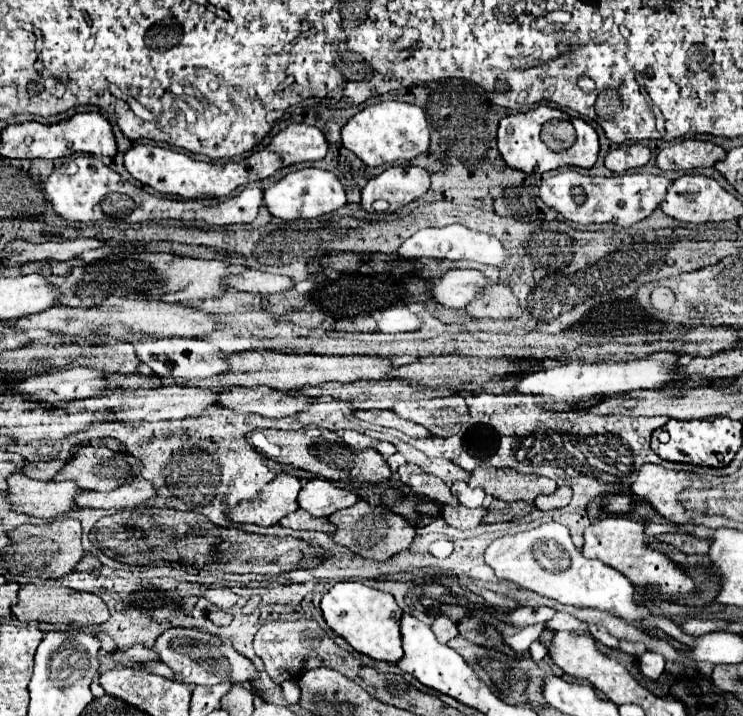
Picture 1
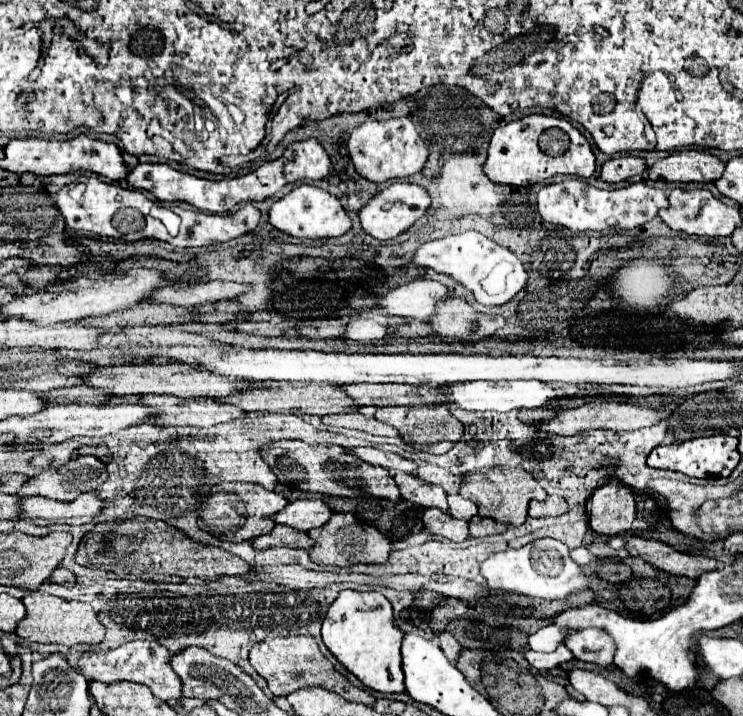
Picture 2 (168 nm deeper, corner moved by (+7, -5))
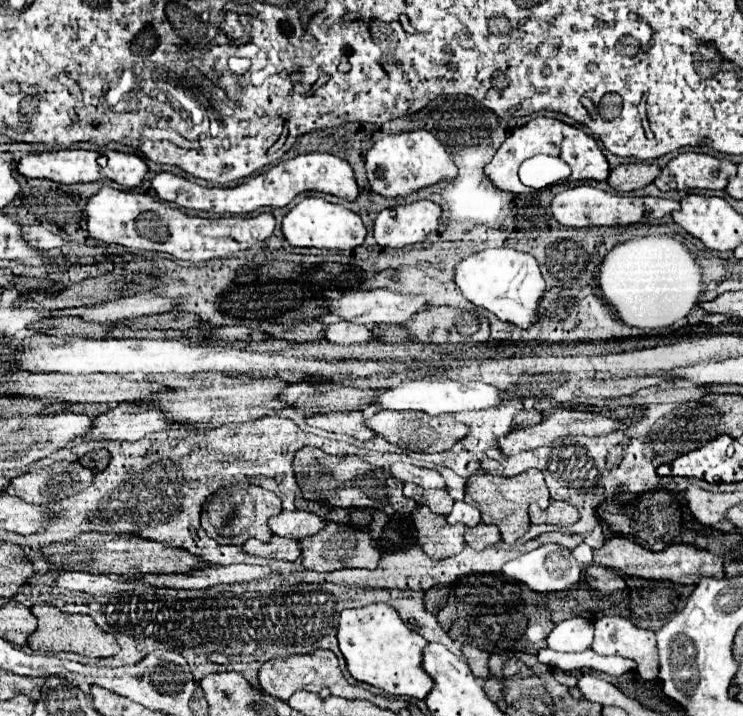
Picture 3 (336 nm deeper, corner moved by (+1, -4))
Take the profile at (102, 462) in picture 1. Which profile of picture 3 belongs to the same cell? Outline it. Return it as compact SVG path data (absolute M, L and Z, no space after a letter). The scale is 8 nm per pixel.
M53 463L43 469L31 469L5 487L3 493L15 495L33 505L49 505L77 491L83 491L93 481L93 471L81 463Z

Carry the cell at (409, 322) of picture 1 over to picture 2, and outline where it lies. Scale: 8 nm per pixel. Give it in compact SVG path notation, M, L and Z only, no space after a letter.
M359 318L347 324L347 332L343 338L357 340L357 342L371 342L371 340L383 340L387 338L387 326L379 324L373 318Z

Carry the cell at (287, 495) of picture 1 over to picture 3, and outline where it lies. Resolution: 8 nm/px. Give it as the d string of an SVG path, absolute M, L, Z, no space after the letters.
M235 483L221 487L215 495L211 495L201 513L201 527L209 537L223 545L243 545L247 539L255 537L259 541L269 541L273 537L267 519L281 513L281 499L273 491L265 491L257 485Z

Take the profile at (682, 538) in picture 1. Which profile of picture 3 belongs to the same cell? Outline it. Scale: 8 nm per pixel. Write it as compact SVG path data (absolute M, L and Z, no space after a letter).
M611 537L603 543L601 549L593 551L595 555L595 565L601 567L609 567L619 571L623 577L641 577L641 579L651 579L651 581L671 581L671 583L679 583L679 585L697 585L703 577L715 577L721 579L723 577L723 563L725 559L719 555L713 555L709 551L697 549L695 545L669 545L665 551L661 553L653 553L645 547L641 547L639 543L633 543L625 537Z

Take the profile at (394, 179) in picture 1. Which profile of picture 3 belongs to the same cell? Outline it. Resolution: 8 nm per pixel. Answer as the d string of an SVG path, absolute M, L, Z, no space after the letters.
M415 201L409 205L397 205L381 211L373 233L381 247L401 249L415 243L423 243L437 231L441 207L431 201Z

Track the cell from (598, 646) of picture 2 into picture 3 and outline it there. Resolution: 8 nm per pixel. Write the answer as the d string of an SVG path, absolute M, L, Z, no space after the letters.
M601 617L595 623L595 641L591 649L599 655L619 655L637 663L637 673L645 681L659 675L655 633L635 627L623 617Z

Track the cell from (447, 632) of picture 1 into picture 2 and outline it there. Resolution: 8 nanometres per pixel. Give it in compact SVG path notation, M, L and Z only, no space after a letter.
M439 632L439 634L437 634L437 642L439 642L439 648L443 650L443 654L449 658L449 662L455 664L461 646L459 646L459 642L453 638L453 634L449 634L449 632Z

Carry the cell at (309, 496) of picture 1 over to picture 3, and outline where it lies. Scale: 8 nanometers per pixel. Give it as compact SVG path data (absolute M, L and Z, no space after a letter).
M281 511L279 515L269 519L269 527L273 535L301 541L309 535L319 533L325 527L325 521L321 521L317 515L307 511Z

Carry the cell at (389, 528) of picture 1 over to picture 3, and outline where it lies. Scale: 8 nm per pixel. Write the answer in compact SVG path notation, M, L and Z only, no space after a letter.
M327 523L315 537L305 537L301 541L301 565L311 571L337 571L343 567L363 567L363 569L375 569L379 565L381 553L373 547L371 535L367 531L355 529L351 525L337 525Z

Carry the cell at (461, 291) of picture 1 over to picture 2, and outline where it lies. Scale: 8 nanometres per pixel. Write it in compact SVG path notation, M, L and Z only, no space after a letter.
M417 278L383 294L379 298L379 306L385 310L385 314L429 320L437 308L437 302L445 300L447 296L449 290L445 284L429 278Z

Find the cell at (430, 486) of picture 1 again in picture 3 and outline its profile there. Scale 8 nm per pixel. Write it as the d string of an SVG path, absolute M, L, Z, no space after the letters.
M405 483L403 495L415 499L417 505L425 505L425 507L429 507L431 511L435 511L439 515L451 513L453 503L455 503L445 489L423 489L415 483Z

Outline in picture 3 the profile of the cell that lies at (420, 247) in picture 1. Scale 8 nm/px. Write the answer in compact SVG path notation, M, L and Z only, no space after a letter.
M487 249L473 253L457 263L455 283L473 305L491 311L499 321L513 323L519 329L529 329L541 319L537 307L545 295L545 281L539 263L529 253L515 249Z

